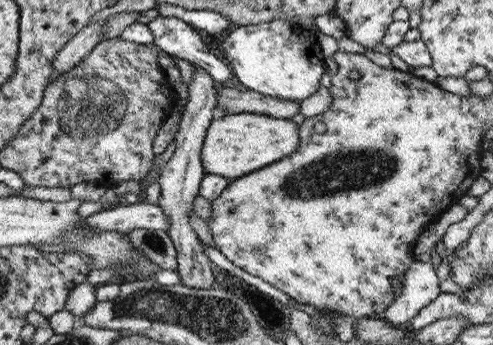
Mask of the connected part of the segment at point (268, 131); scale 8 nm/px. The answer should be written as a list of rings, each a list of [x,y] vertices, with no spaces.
[[[258,113],[227,114],[221,119],[213,119],[206,131],[202,145],[202,166],[206,175],[220,175],[230,181],[234,181],[253,173],[254,170],[262,169],[271,163],[280,161],[284,157],[292,155],[300,145],[298,124],[292,119],[279,119]]]

